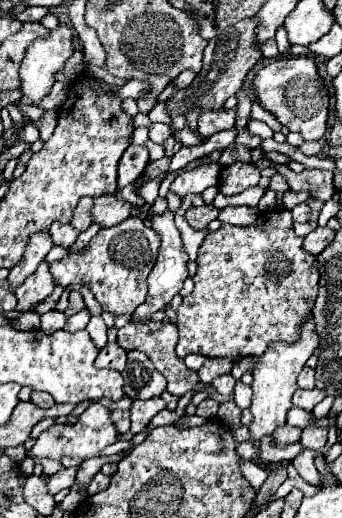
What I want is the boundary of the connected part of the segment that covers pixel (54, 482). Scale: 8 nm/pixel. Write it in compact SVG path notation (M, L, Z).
M71 467L71 469L61 469L55 475L47 475L47 479L49 479L49 493L55 495L61 489L71 489L71 485L75 483L77 471L79 471L79 467Z

